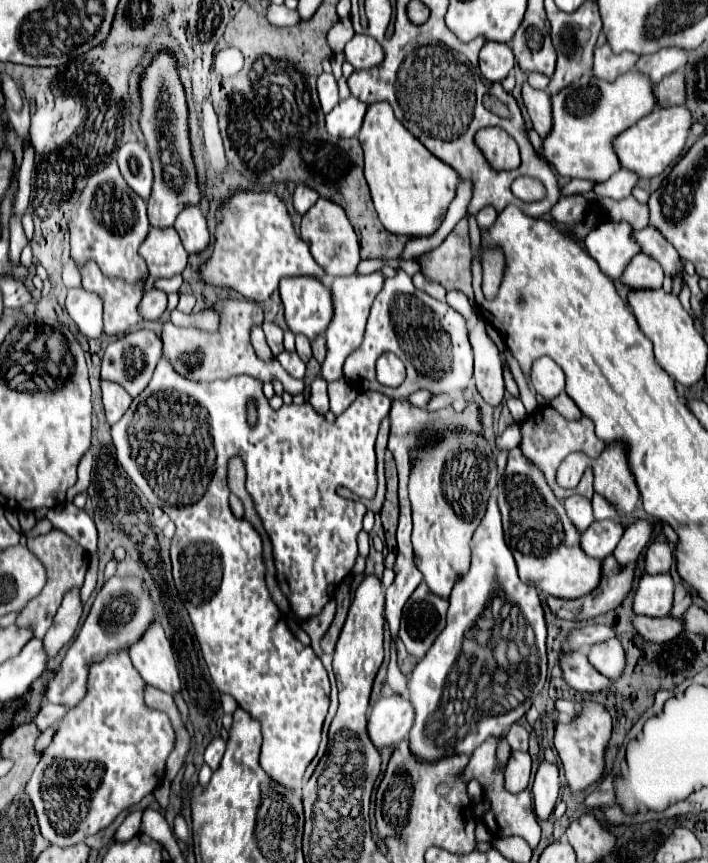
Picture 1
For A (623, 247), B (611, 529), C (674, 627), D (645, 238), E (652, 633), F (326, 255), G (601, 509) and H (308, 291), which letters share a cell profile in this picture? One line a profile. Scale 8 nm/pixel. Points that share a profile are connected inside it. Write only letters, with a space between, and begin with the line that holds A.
A
B
C E
D
F
G
H

